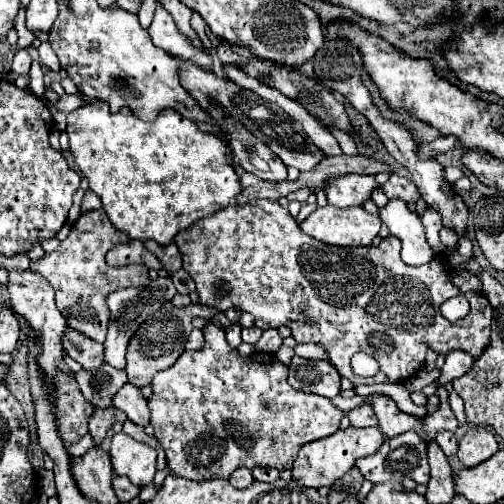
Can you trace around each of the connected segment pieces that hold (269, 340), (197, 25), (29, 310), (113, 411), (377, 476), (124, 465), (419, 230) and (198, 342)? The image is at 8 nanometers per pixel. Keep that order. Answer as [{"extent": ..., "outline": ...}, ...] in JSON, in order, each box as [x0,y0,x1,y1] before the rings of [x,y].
[{"extent":[256,329,282,353],"outline":[[[266,329],[264,335],[260,337],[260,341],[256,343],[256,351],[264,351],[264,353],[276,353],[282,345],[282,337],[278,335],[276,329]]]},{"extent":[192,11,210,49],"outline":[[[196,11],[192,13],[192,29],[200,35],[200,39],[202,39],[204,47],[206,47],[206,49],[210,49],[210,41],[208,41],[208,37],[206,37],[206,33],[204,33],[204,21],[200,19],[200,15],[198,15]]]},{"extent":[8,271,68,409],"outline":[[[10,271],[8,293],[10,293],[10,301],[12,301],[12,307],[14,307],[16,315],[20,315],[30,325],[30,329],[36,333],[36,343],[42,347],[42,351],[36,357],[36,363],[38,363],[38,369],[42,371],[44,383],[48,387],[48,397],[50,397],[52,409],[54,409],[56,407],[54,405],[54,391],[56,391],[54,377],[56,377],[56,373],[62,367],[64,357],[66,357],[66,349],[62,347],[62,337],[66,335],[66,329],[68,329],[66,319],[56,309],[54,289],[38,273],[32,273],[32,271]]]},{"extent":[88,407,126,445],"outline":[[[96,407],[94,413],[92,413],[92,417],[90,417],[90,423],[88,423],[90,435],[94,437],[96,445],[100,445],[100,441],[106,437],[108,429],[112,427],[112,423],[124,421],[124,419],[126,419],[126,415],[122,411],[118,411],[116,407],[106,407],[106,409]]]},{"extent":[358,431,430,485],"outline":[[[406,431],[394,439],[386,439],[384,445],[370,457],[358,459],[358,469],[362,471],[364,479],[372,483],[386,483],[386,481],[402,481],[404,477],[414,479],[420,485],[428,485],[430,481],[430,467],[426,459],[426,443],[416,431]]]},{"extent":[110,433,156,487],"outline":[[[116,433],[110,445],[112,467],[116,475],[128,477],[136,487],[144,487],[156,473],[156,449],[132,439],[126,433]]]},{"extent":[378,199,434,265],"outline":[[[390,199],[384,207],[378,207],[378,215],[390,233],[402,241],[404,263],[422,265],[434,257],[434,251],[430,251],[430,245],[426,243],[420,217],[410,211],[402,199]]]},{"extent":[186,329,204,349],"outline":[[[192,329],[188,341],[186,341],[186,349],[202,349],[204,347],[204,333],[202,329]]]}]

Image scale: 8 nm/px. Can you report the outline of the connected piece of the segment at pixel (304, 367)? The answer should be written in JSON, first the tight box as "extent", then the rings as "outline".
{"extent":[288,357,340,399],"outline":[[[292,357],[288,383],[296,391],[304,393],[316,393],[326,399],[334,399],[340,395],[340,375],[328,361],[310,361],[302,357]]]}

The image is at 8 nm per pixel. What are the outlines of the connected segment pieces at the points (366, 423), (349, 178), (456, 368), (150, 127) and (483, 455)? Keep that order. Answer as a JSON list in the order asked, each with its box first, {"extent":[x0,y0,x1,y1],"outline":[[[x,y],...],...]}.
[{"extent":[346,407,376,427],"outline":[[[356,407],[346,417],[350,419],[352,427],[374,427],[376,425],[374,411],[370,411],[370,407]]]},{"extent":[326,175,378,207],"outline":[[[332,175],[326,179],[326,199],[336,207],[350,207],[360,205],[364,199],[370,199],[372,189],[378,187],[374,177],[370,175]]]},{"extent":[436,349,474,385],"outline":[[[450,349],[450,353],[446,355],[446,363],[440,371],[440,381],[436,385],[444,385],[460,375],[464,375],[466,371],[470,371],[470,367],[474,365],[474,357],[468,355],[462,349]]]},{"extent":[66,101,240,245],"outline":[[[90,101],[68,115],[66,131],[78,171],[90,181],[90,189],[100,197],[102,209],[114,227],[130,239],[154,239],[160,245],[168,245],[178,231],[228,207],[240,193],[238,175],[226,157],[226,143],[216,135],[202,133],[174,109],[164,109],[156,121],[146,123],[128,107],[112,113],[106,103]]]},{"extent":[458,427,500,467],"outline":[[[472,427],[458,443],[458,459],[464,467],[474,467],[490,459],[500,449],[496,437],[484,427]]]}]

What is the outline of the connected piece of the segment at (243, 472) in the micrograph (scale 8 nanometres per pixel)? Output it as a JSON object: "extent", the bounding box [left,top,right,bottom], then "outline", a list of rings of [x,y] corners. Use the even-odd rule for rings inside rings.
{"extent":[228,469,254,489],"outline":[[[236,469],[236,471],[230,475],[228,481],[230,481],[234,487],[244,489],[244,487],[250,487],[250,485],[254,483],[254,477],[252,477],[250,469]]]}

